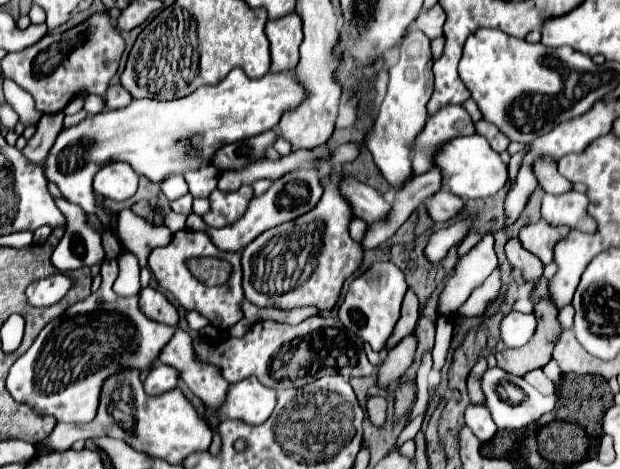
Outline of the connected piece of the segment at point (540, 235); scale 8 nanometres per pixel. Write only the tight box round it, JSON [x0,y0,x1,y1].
[519,218,569,264]

